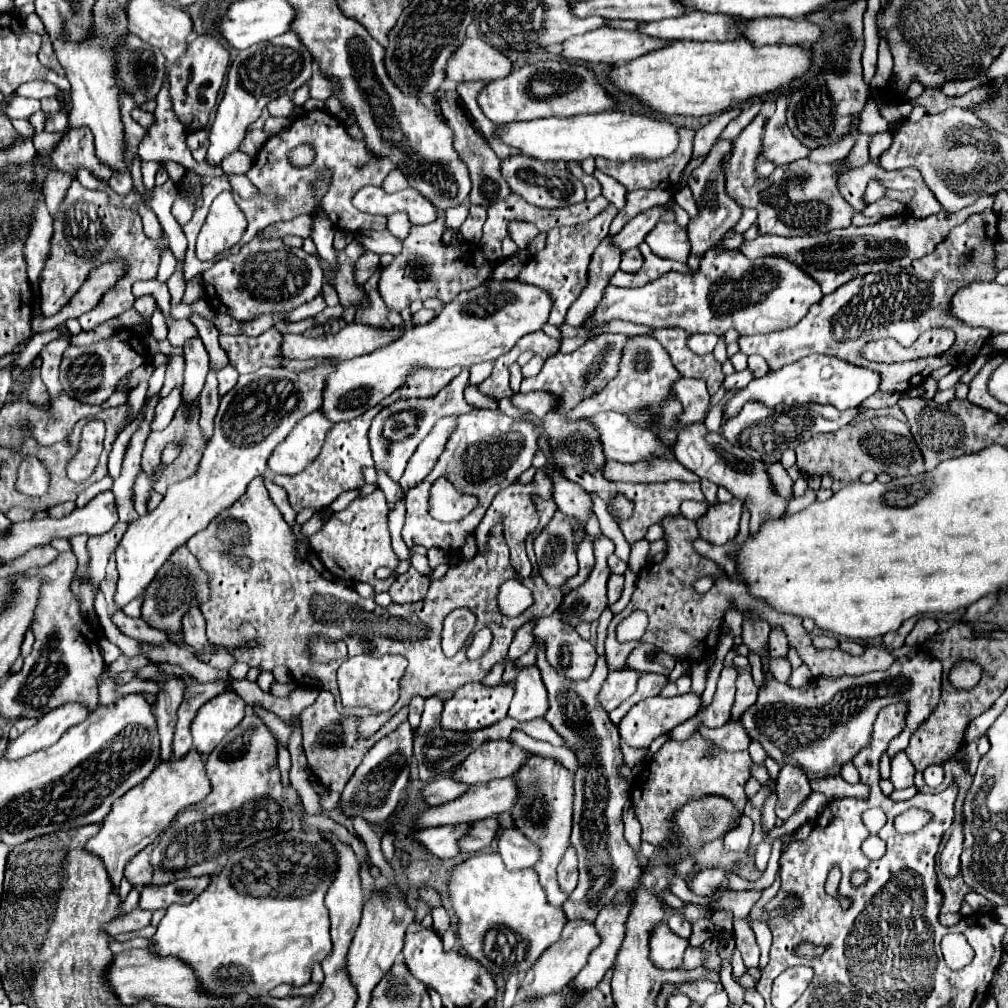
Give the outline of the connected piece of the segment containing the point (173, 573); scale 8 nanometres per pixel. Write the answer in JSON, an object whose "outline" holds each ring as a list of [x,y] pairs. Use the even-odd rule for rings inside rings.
{"outline":[[[180,547],[172,553],[172,557],[160,567],[158,575],[154,577],[154,583],[148,585],[144,593],[144,605],[142,605],[142,619],[162,631],[180,631],[182,615],[192,607],[198,605],[208,597],[208,579],[198,569],[198,563],[194,555],[186,547]]]}

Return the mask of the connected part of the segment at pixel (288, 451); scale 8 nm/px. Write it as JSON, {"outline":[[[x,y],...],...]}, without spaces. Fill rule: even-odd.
{"outline":[[[322,411],[306,415],[306,419],[302,419],[274,449],[268,459],[268,469],[274,475],[296,475],[304,471],[320,453],[330,427],[334,427],[334,423],[330,423]]]}

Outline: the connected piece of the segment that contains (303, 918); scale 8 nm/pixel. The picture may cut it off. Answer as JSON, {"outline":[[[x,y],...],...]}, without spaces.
{"outline":[[[292,829],[288,833],[282,833],[282,835],[258,841],[252,847],[246,847],[246,849],[234,853],[228,859],[228,863],[222,867],[222,871],[216,875],[216,879],[212,879],[210,885],[202,891],[202,895],[198,895],[198,899],[194,899],[188,905],[174,905],[174,907],[170,907],[166,911],[164,919],[158,925],[158,931],[152,937],[156,941],[154,951],[158,951],[160,955],[176,955],[182,961],[190,963],[196,969],[196,973],[198,973],[204,989],[210,991],[210,993],[216,993],[216,995],[238,995],[238,993],[264,995],[270,989],[274,989],[276,985],[280,985],[280,983],[288,983],[288,985],[294,985],[294,987],[306,985],[306,969],[312,969],[316,963],[322,963],[326,957],[330,957],[330,951],[332,951],[328,911],[326,911],[326,907],[322,903],[324,903],[324,895],[326,895],[330,883],[334,881],[336,871],[338,871],[338,855],[336,855],[332,843],[326,841],[326,839],[322,839],[322,835],[318,831]]]}

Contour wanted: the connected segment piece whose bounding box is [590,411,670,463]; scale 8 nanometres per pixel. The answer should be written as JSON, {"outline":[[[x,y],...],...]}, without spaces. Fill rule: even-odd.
{"outline":[[[598,413],[590,417],[590,423],[600,431],[608,459],[636,463],[646,457],[670,457],[670,451],[658,443],[652,431],[630,423],[622,413]]]}

